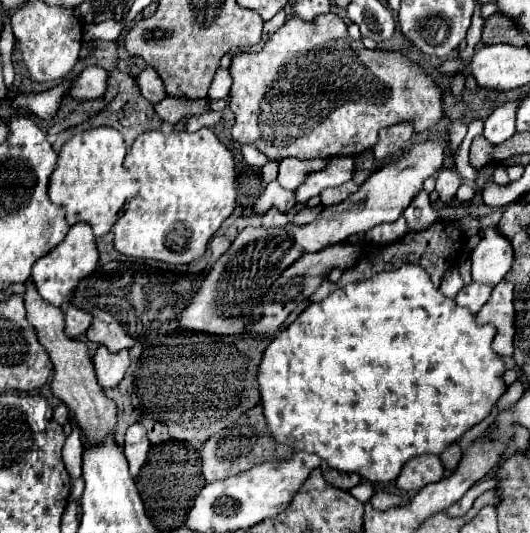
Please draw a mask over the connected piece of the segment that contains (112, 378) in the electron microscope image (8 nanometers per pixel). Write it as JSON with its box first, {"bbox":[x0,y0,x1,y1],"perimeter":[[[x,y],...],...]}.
{"bbox":[93,346,131,388],"perimeter":[[[99,346],[93,356],[93,364],[95,364],[99,384],[103,388],[113,388],[123,380],[125,370],[131,366],[131,356],[129,350],[121,350],[113,354],[105,346]]]}

